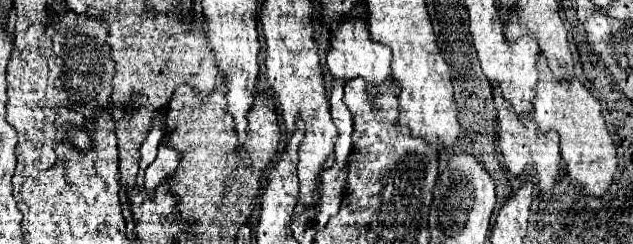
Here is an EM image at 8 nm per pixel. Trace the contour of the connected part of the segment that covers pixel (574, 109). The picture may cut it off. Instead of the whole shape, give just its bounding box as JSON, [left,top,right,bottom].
[533,52,617,196]

